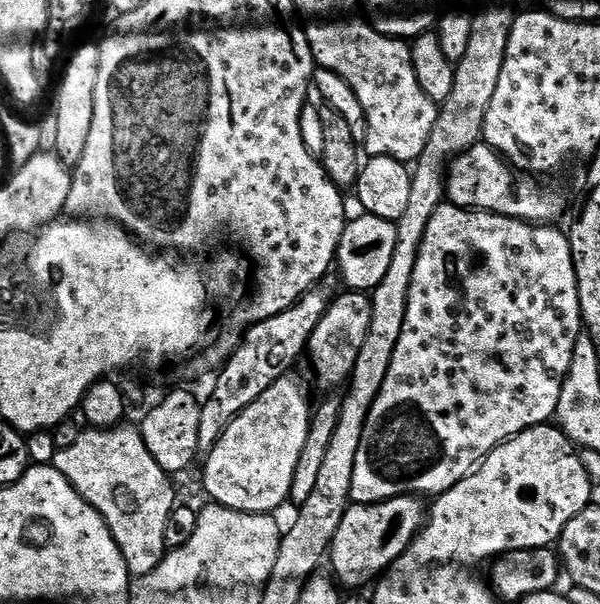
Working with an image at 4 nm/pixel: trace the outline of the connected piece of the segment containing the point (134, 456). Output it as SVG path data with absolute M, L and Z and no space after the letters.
M126 426L84 429L71 447L54 454L52 465L74 486L76 493L80 493L98 508L128 565L131 576L137 577L156 569L156 565L166 556L168 548L164 529L168 526L168 513L176 505L176 498L174 499L174 487L170 484L171 476L158 464L156 457L148 453L148 445L144 445L141 430L137 426Z

